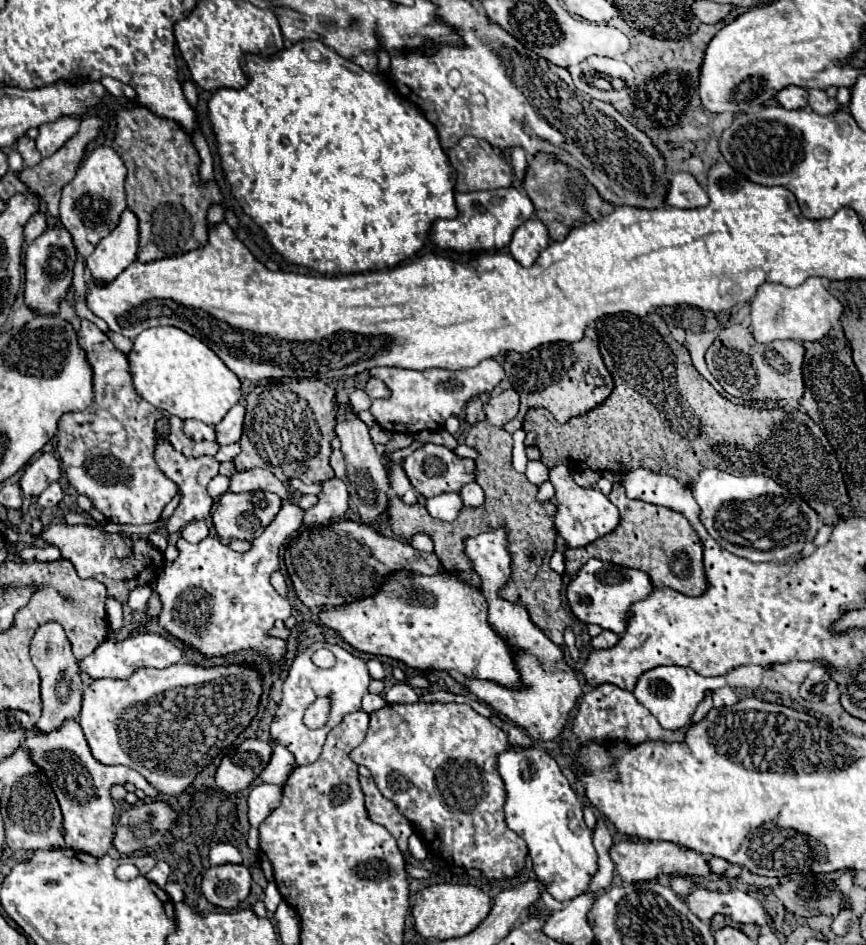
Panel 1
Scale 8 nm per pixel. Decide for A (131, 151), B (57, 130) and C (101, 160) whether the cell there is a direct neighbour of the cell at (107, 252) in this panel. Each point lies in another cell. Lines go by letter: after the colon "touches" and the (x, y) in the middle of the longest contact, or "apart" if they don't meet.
A: touches (137, 230)
B: apart
C: touches (106, 236)

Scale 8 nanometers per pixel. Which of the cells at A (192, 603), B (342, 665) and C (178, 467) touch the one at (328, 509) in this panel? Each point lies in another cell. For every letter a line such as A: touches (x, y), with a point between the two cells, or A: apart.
A: touches (303, 518)
B: apart
C: apart

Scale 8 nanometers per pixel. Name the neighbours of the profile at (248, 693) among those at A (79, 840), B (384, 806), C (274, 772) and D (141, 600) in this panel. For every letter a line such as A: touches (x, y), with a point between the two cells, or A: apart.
A: touches (115, 764)
B: apart
C: apart
D: apart

